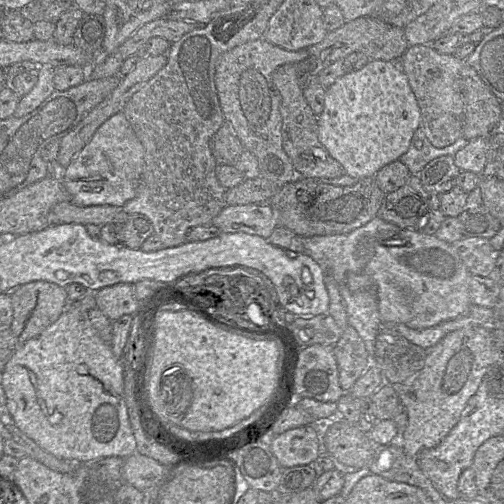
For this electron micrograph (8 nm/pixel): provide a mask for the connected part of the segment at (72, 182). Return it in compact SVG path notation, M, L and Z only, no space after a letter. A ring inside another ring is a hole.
M123 112L109 118L65 170L63 185L78 206L123 207L137 193L144 170L145 149Z

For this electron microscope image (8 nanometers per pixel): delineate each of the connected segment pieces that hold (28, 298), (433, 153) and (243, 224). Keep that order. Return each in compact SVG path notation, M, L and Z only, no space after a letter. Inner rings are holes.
M34 281L16 287L10 297L13 306L10 328L18 339L18 346L41 334L57 321L69 305L65 288L46 281Z
M420 125L413 134L409 149L399 160L408 167L411 174L418 175L431 160L440 156L454 156L467 145L468 141L466 138L460 137L449 146L437 148L430 143Z
M269 203L225 206L211 224L223 233L246 233L264 239L279 226Z

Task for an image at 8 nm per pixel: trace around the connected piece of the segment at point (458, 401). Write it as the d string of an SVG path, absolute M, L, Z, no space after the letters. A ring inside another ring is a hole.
M472 326L455 330L448 333L436 345L426 351L425 364L419 372L403 383L392 384L400 403L408 411L408 423L401 430L400 444L404 452L411 457L417 457L424 449L436 447L459 421L468 400L476 393L482 379L494 363L492 330L483 326Z

